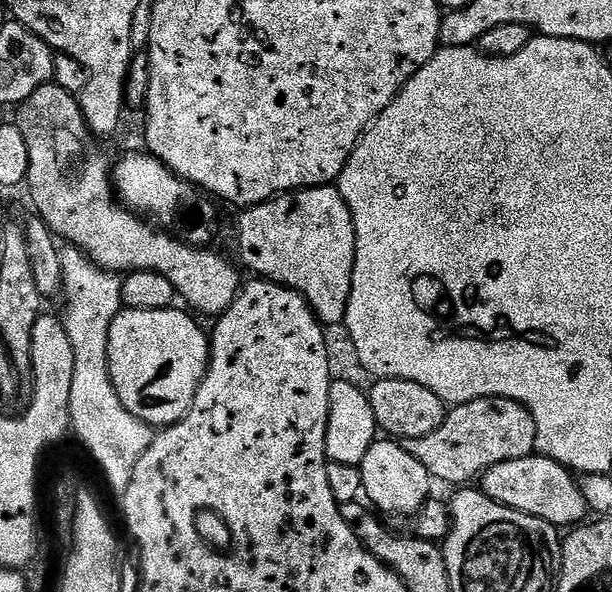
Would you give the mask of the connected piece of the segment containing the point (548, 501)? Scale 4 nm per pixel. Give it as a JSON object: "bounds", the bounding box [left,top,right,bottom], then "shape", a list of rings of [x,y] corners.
{"bounds":[478,455,590,527],"shape":[[[533,455],[498,463],[485,471],[484,476],[479,478],[478,485],[487,497],[497,501],[499,505],[510,507],[515,513],[542,519],[553,527],[579,526],[587,518],[584,516],[589,516],[590,513],[581,482],[572,470],[549,457]]]}

